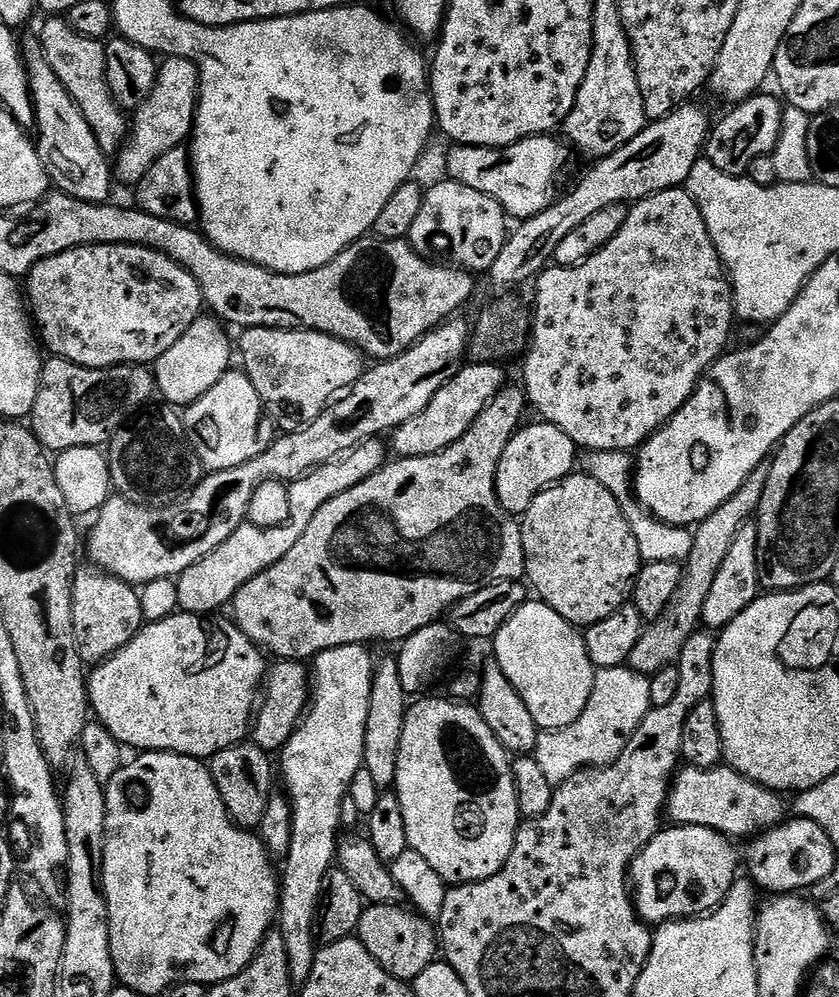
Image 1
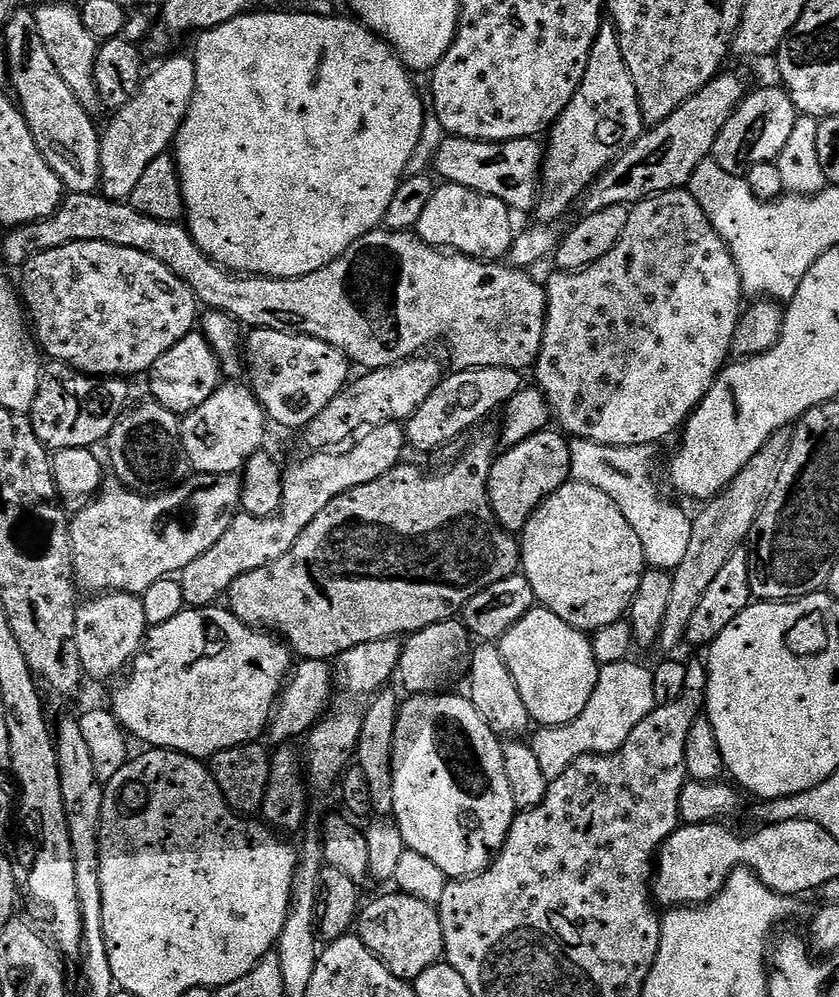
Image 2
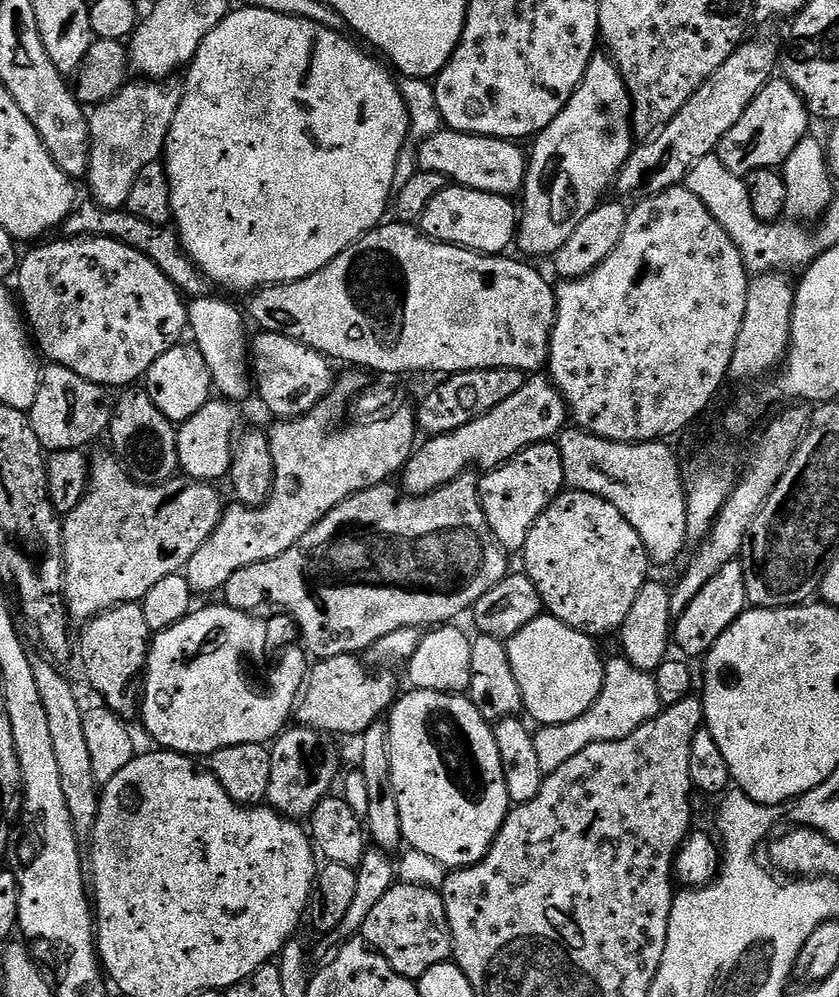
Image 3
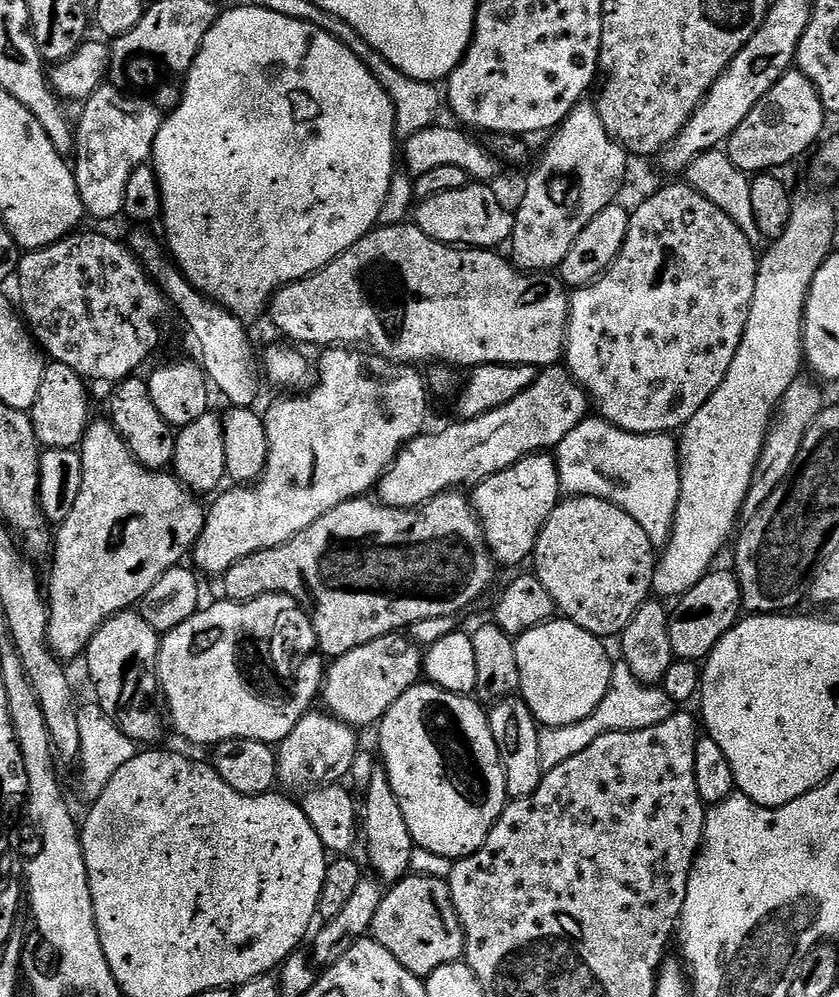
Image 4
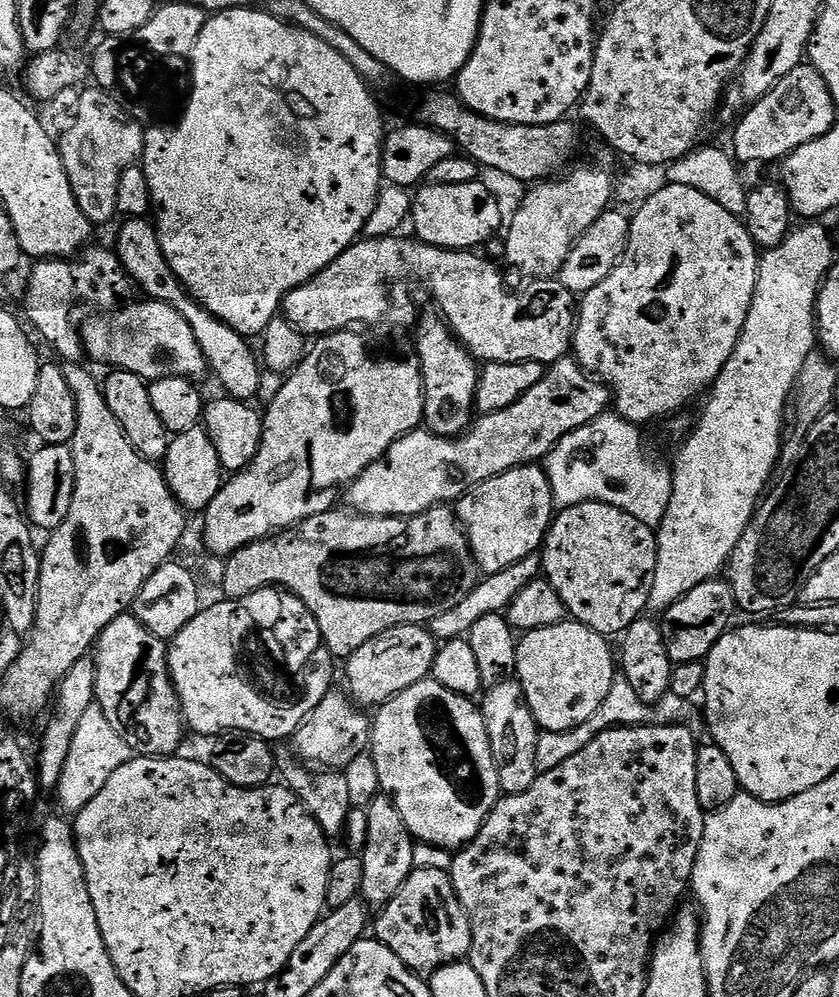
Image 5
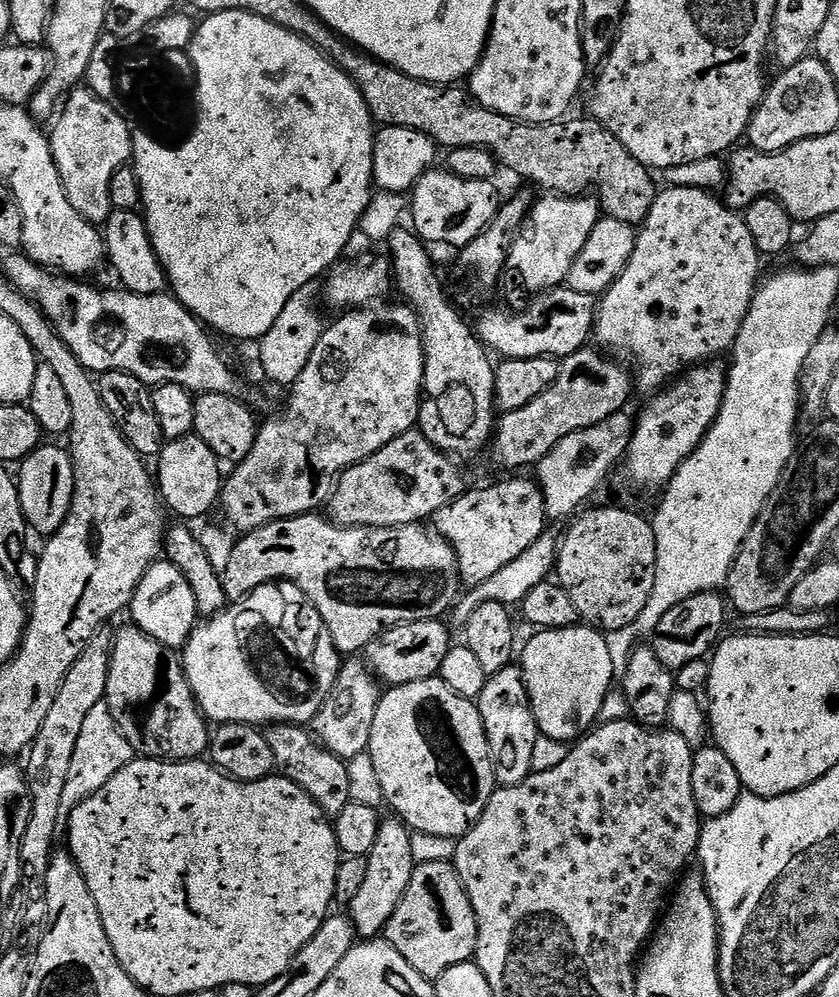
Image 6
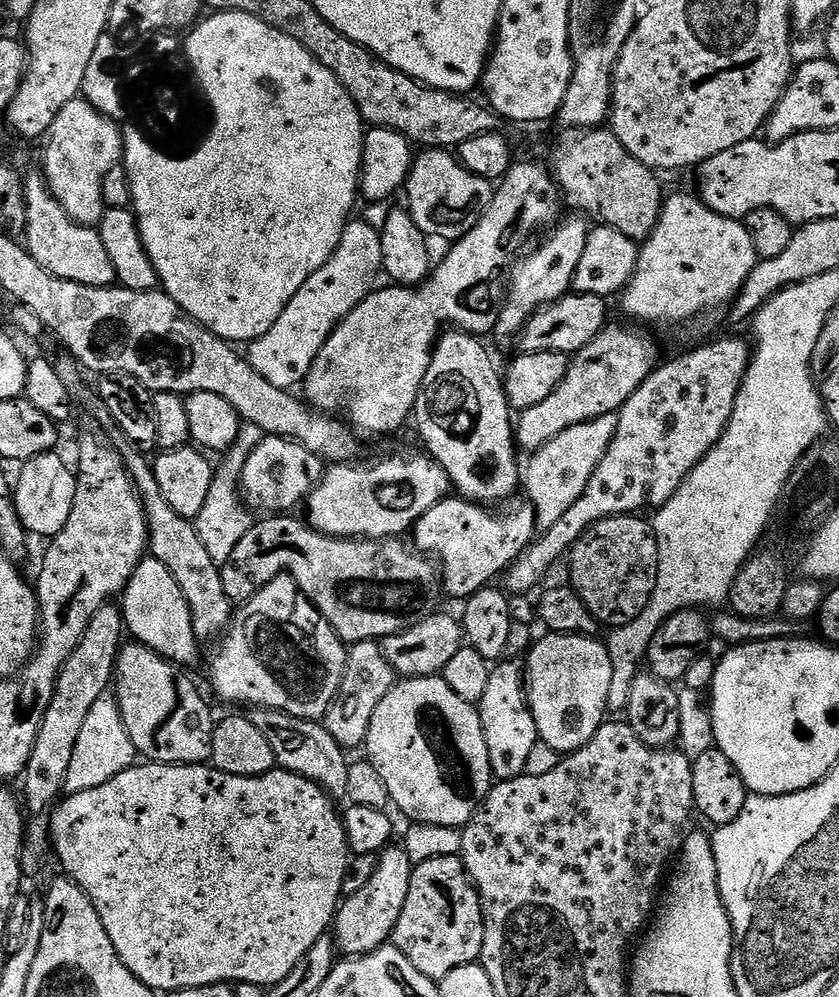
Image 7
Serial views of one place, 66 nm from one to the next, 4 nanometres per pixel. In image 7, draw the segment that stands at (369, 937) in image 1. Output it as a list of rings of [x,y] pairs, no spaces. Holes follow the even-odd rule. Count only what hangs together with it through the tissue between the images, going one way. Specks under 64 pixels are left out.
[[[459,856],[450,858],[430,858],[430,862],[422,862],[412,869],[410,878],[410,894],[406,894],[406,906],[402,906],[402,914],[398,914],[398,926],[392,931],[391,947],[397,948],[426,978],[441,981],[450,970],[458,970],[458,966],[475,964],[479,961],[484,937],[484,915],[480,905],[480,896],[476,893],[476,885],[468,876],[468,871]]]

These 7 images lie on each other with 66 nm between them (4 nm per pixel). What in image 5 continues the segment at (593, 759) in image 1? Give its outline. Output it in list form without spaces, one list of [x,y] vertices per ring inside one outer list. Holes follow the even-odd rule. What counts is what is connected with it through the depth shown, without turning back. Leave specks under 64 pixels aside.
[[[623,674],[617,675],[616,680],[610,686],[610,694],[606,694],[606,702],[602,702],[602,706],[598,706],[598,710],[594,710],[594,714],[590,714],[590,718],[586,718],[586,722],[582,722],[582,726],[565,732],[541,731],[538,738],[538,747],[534,750],[537,773],[549,772],[557,766],[562,766],[562,762],[574,758],[574,754],[578,754],[578,750],[590,746],[590,742],[594,742],[594,738],[598,738],[598,734],[602,734],[606,730],[635,728],[649,724],[682,724],[697,736],[701,735],[704,730],[703,717],[693,701],[681,698],[673,692],[668,692],[657,704],[647,704],[642,702],[642,698],[638,698],[638,694],[634,694],[634,686],[630,686],[630,682]]]

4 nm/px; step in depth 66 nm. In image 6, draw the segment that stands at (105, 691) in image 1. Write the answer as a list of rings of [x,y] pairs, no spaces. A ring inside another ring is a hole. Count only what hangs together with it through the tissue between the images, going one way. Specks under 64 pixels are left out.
[[[276,580],[273,584],[258,586],[258,590],[254,590],[244,600],[229,603],[223,612],[197,623],[196,627],[192,629],[192,636],[188,643],[182,649],[182,663],[196,704],[213,725],[271,726],[274,724],[298,724],[304,726],[315,720],[316,715],[320,712],[320,707],[326,702],[326,698],[340,673],[342,654],[334,646],[334,638],[330,638],[330,630],[326,630],[326,622],[322,622],[322,614],[318,614],[318,610],[308,601],[308,595],[297,584],[291,584],[289,580]]]

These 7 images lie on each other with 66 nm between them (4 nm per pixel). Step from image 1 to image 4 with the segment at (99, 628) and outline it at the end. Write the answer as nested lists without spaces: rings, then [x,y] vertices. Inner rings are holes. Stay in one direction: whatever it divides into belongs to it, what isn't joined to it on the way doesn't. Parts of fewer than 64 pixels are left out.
[[[129,610],[127,612],[120,612],[116,616],[111,616],[108,620],[106,620],[104,622],[104,624],[102,625],[102,627],[100,627],[100,629],[98,631],[96,631],[96,633],[94,634],[94,638],[88,643],[88,647],[86,649],[86,657],[88,656],[88,676],[89,676],[90,679],[92,679],[93,686],[96,687],[96,696],[94,696],[95,703],[100,704],[102,710],[104,710],[106,712],[106,714],[117,724],[117,726],[120,727],[120,730],[121,730],[122,734],[128,736],[129,739],[135,741],[135,743],[137,745],[140,745],[140,746],[152,746],[152,745],[155,745],[155,744],[152,744],[152,743],[154,743],[155,740],[158,739],[159,736],[162,735],[163,732],[164,732],[165,721],[162,719],[162,716],[161,716],[161,720],[162,721],[160,721],[159,714],[156,713],[154,709],[148,708],[148,699],[150,699],[151,696],[154,695],[154,694],[157,695],[157,692],[158,692],[158,661],[160,659],[160,642],[161,642],[161,639],[162,639],[161,633],[156,632],[154,630],[154,626],[150,626],[150,622],[146,622],[146,618],[142,618],[140,616],[139,611]]]

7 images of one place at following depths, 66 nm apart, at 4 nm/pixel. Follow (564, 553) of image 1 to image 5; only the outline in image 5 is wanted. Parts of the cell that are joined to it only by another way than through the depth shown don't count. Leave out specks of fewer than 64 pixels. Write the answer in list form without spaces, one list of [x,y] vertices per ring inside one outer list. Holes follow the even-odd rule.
[[[586,502],[560,508],[544,537],[543,579],[554,586],[571,619],[605,638],[619,637],[645,615],[655,569],[654,529],[609,504]]]

